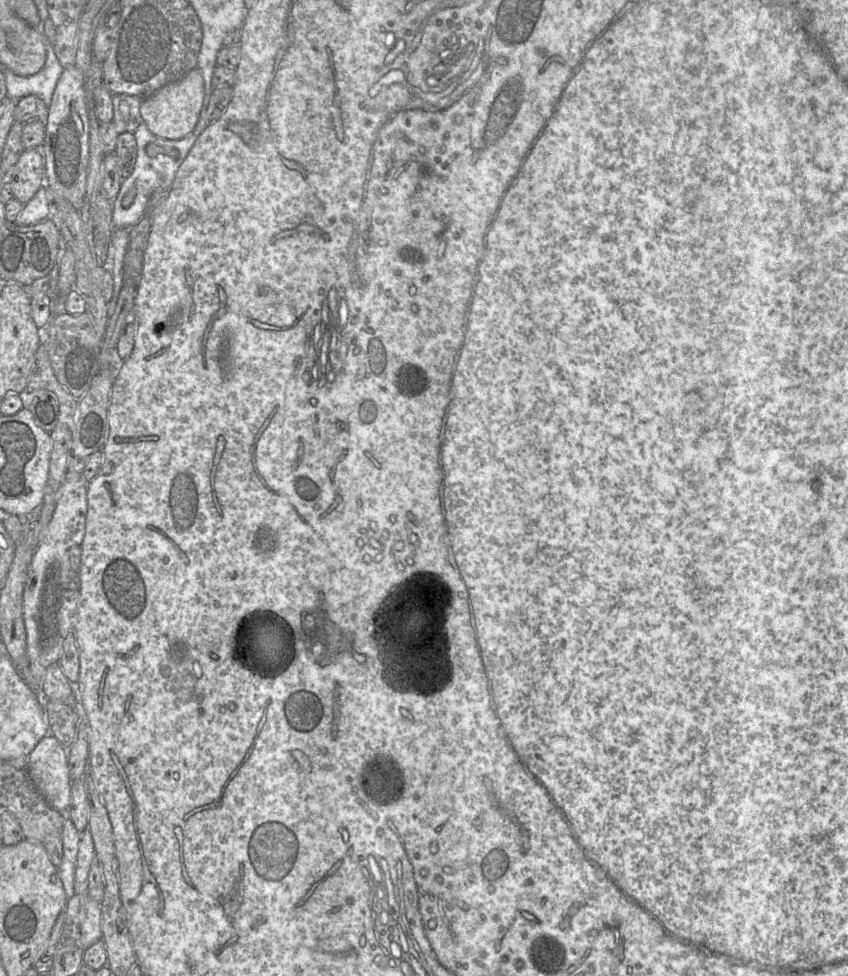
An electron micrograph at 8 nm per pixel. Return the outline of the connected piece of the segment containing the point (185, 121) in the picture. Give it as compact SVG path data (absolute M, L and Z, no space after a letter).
M198 67L178 81L171 82L150 97L142 99L140 114L148 129L156 136L166 139L182 139L195 128L205 96L204 80Z

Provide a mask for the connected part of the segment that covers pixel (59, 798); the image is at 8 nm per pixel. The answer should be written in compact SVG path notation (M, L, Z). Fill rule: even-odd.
M48 734L32 750L26 765L36 788L48 804L61 813L66 813L71 803L72 780L67 749L52 734Z

